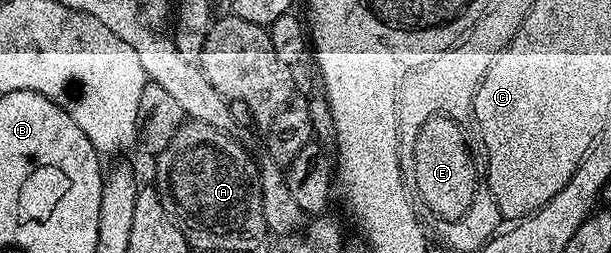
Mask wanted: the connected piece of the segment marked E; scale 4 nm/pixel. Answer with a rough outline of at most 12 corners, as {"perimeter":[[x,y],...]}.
{"perimeter":[[445,115],[413,148],[412,182],[448,224],[476,200],[476,161]]}

